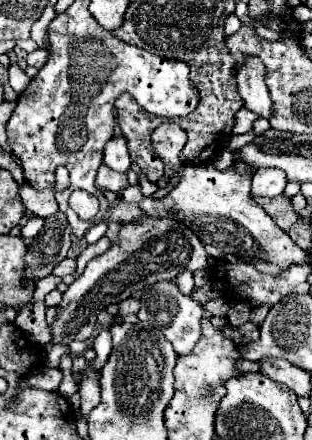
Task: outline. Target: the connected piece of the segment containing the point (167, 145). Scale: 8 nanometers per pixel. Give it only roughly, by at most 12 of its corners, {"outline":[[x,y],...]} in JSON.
{"outline":[[174,122],[152,132],[152,146],[166,164],[166,184],[182,166],[186,132]]}

